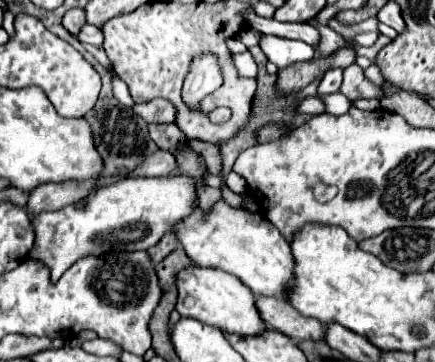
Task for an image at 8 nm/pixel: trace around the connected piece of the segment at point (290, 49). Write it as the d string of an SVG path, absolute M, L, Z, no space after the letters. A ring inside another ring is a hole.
M262 34L260 48L268 56L268 60L274 62L278 68L308 60L314 56L314 48L308 46L306 42L280 38L280 36L272 36L272 34Z

